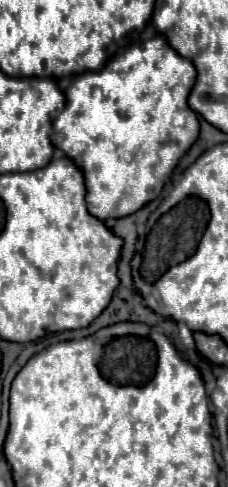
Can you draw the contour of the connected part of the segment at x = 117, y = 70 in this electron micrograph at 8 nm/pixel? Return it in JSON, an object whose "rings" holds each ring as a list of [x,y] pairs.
{"rings":[[[154,36],[108,60],[100,72],[80,74],[80,78],[68,86],[66,106],[52,122],[52,142],[82,168],[88,190],[88,210],[96,218],[128,216],[160,196],[166,178],[200,134],[198,114],[188,106],[188,94],[194,82],[194,64],[182,58],[164,36]]]}

